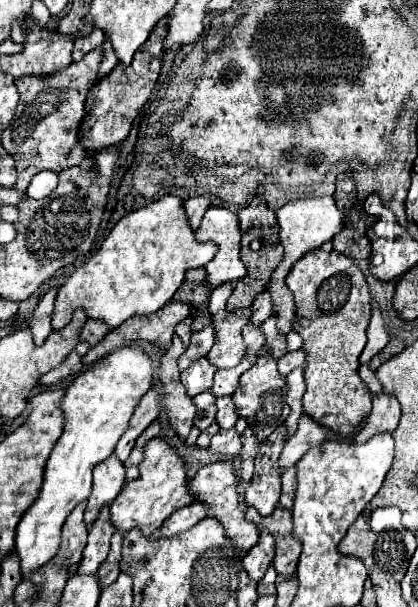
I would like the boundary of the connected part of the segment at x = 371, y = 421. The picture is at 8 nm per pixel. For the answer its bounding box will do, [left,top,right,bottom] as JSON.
[355,393,401,443]

